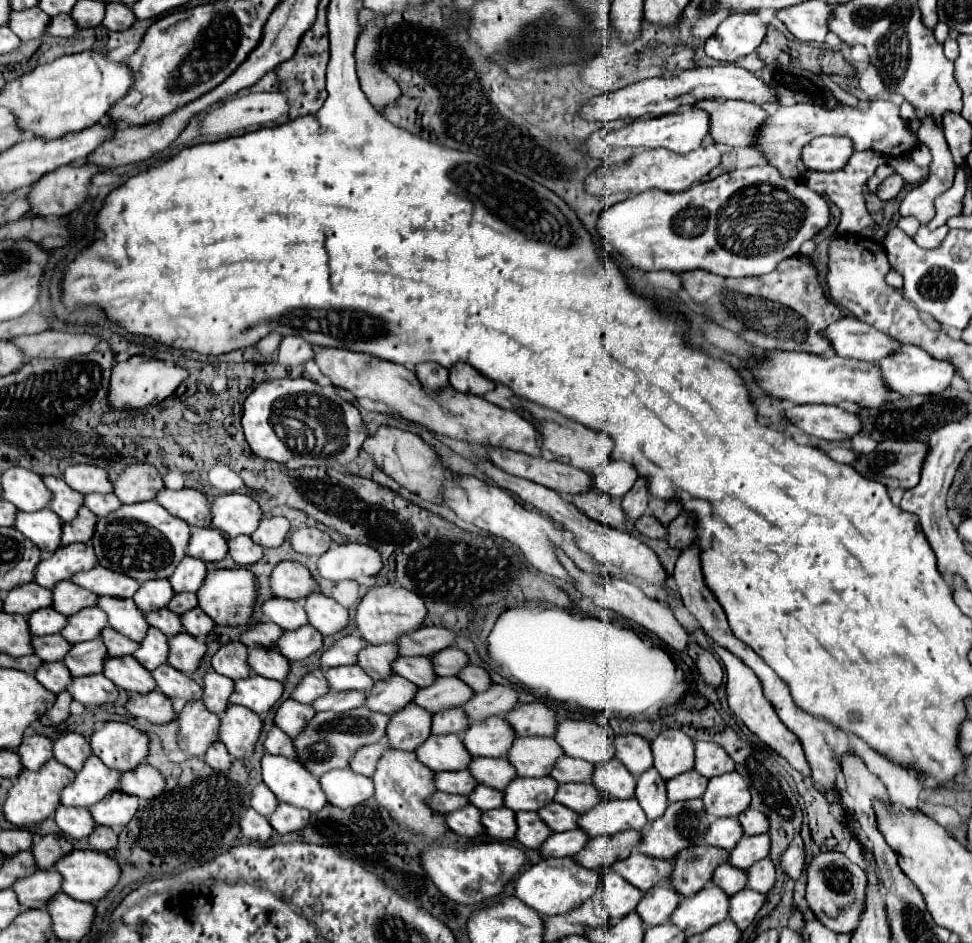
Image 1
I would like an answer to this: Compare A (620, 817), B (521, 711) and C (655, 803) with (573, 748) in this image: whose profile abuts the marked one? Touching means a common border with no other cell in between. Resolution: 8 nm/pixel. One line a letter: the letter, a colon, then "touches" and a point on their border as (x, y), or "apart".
A: apart
B: touches (555, 727)
C: apart

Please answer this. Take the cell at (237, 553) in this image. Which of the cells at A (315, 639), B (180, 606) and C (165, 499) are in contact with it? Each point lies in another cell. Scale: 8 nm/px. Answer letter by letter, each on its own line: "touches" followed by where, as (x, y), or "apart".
A: apart
B: apart
C: apart

